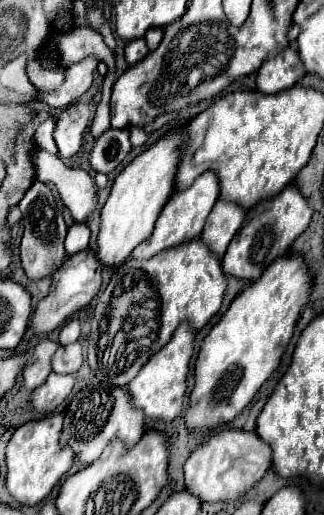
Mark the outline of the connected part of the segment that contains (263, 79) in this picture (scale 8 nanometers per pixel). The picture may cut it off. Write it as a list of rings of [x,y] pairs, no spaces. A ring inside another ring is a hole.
[[[286,47],[280,53],[268,57],[260,65],[256,85],[258,85],[258,91],[272,95],[272,93],[280,93],[280,91],[296,85],[296,81],[304,73],[306,71],[302,67],[298,53],[292,47]]]

